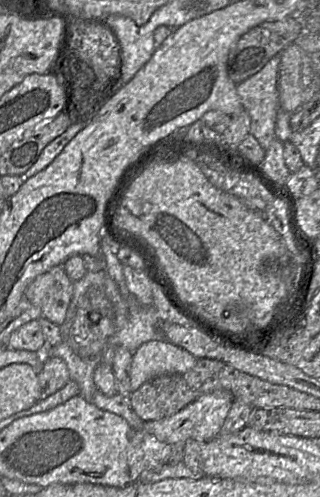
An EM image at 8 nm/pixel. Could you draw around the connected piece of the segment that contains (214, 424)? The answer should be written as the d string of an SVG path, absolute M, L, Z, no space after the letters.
M225 390L205 394L169 417L144 421L143 430L160 442L170 445L170 463L177 463L184 457L184 447L188 440L205 442L219 435L233 402L233 395Z

